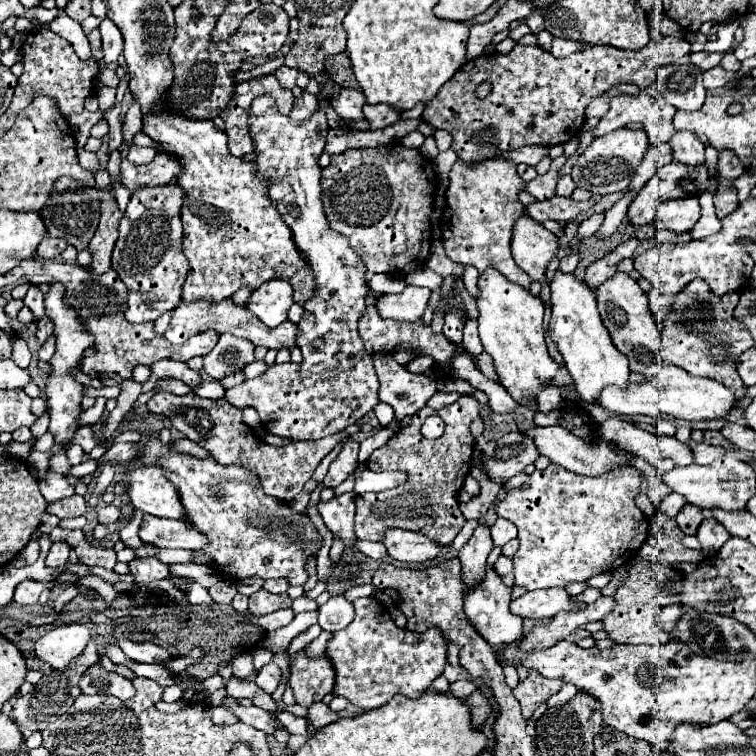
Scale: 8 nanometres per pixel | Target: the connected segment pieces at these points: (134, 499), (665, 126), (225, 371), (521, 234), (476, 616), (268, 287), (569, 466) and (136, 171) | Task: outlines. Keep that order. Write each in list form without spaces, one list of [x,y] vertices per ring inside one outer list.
[[[129,467],[125,471],[129,501],[135,509],[141,509],[149,515],[183,519],[183,507],[179,503],[179,493],[173,483],[163,479],[159,467]]]
[[[639,93],[637,97],[619,95],[611,99],[611,109],[605,117],[601,117],[595,131],[591,131],[595,137],[607,135],[615,129],[621,129],[629,123],[639,123],[649,135],[651,145],[663,145],[669,143],[675,135],[673,127],[673,115],[675,107],[667,105],[665,101],[653,99],[649,93]]]
[[[225,333],[219,337],[215,349],[203,357],[203,371],[213,379],[227,377],[255,361],[253,349],[251,341]]]
[[[523,215],[513,225],[513,259],[531,277],[531,281],[541,283],[549,261],[557,257],[557,249],[557,237],[541,227],[541,223],[537,223],[535,219]]]
[[[487,567],[487,575],[483,583],[465,595],[467,621],[477,629],[477,633],[487,643],[491,643],[491,647],[509,645],[523,639],[523,619],[519,619],[509,611],[509,603],[511,603],[511,587],[503,585],[501,577],[495,573],[493,567]]]
[[[271,281],[255,289],[245,307],[259,317],[267,327],[277,327],[287,321],[287,311],[293,305],[293,289],[287,281]]]
[[[553,425],[553,427],[531,427],[527,431],[523,431],[525,437],[533,439],[539,455],[545,455],[547,459],[551,459],[551,463],[555,465],[561,465],[565,467],[567,471],[573,471],[573,473],[579,473],[579,475],[601,475],[603,471],[609,471],[611,467],[617,467],[617,465],[629,465],[631,463],[631,457],[629,455],[617,455],[609,445],[607,441],[595,441],[593,445],[587,445],[583,443],[579,437],[571,435],[567,429],[559,427],[559,425]]]
[[[157,155],[149,165],[133,165],[127,159],[121,161],[119,181],[135,193],[139,187],[155,187],[171,183],[179,173],[179,165],[175,159],[167,159],[167,155]]]

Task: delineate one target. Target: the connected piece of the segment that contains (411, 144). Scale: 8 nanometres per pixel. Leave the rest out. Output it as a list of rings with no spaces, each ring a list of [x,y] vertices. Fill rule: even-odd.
[[[411,131],[409,135],[405,135],[401,139],[401,145],[403,147],[409,147],[409,149],[419,149],[423,145],[423,141],[425,141],[425,137],[419,131]]]

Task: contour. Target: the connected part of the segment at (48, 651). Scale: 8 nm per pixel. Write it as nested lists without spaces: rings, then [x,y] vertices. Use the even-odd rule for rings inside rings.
[[[59,625],[35,643],[35,655],[57,671],[65,671],[69,663],[83,653],[91,639],[87,625]]]

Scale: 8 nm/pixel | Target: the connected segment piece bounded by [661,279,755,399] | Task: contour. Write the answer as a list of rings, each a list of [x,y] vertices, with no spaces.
[[[695,279],[695,283],[689,283],[685,291],[681,291],[675,299],[675,307],[669,313],[665,325],[661,327],[661,359],[663,363],[677,365],[685,369],[691,375],[703,375],[711,377],[715,381],[721,381],[725,387],[735,391],[739,399],[745,397],[747,387],[743,385],[735,361],[737,357],[755,345],[751,333],[741,325],[737,319],[733,319],[733,309],[739,301],[739,293],[725,295],[725,299],[715,299],[711,295],[707,283],[701,279]]]

